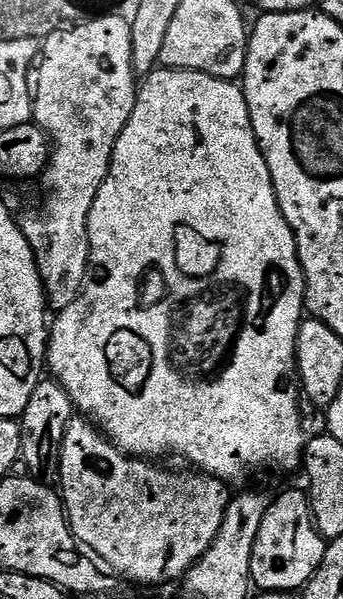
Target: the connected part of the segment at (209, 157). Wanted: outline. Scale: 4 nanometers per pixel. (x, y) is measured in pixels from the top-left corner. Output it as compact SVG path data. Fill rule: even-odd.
M157 67L148 74L146 80L139 86L136 94L136 106L122 131L118 135L118 143L114 147L114 155L110 163L110 171L94 199L94 207L90 207L90 219L88 220L88 276L84 279L84 285L80 293L70 303L70 307L59 310L55 314L48 334L48 351L46 354L46 369L55 381L63 387L66 395L72 400L73 406L80 409L85 418L96 426L113 445L122 453L129 454L141 459L160 459L156 457L181 457L189 461L189 466L195 467L201 474L215 477L225 483L242 481L246 477L252 477L255 473L264 473L269 469L272 473L288 473L291 469L299 470L304 457L306 436L304 437L304 421L300 418L300 405L302 406L302 390L296 376L296 339L298 327L306 317L304 304L303 273L300 270L300 261L296 258L296 240L278 207L278 199L274 191L274 183L270 179L270 167L266 167L266 159L262 155L260 145L256 142L256 136L250 123L250 111L246 107L243 88L236 81L223 81L217 77L211 77L198 71L186 71L185 69L166 69Z

